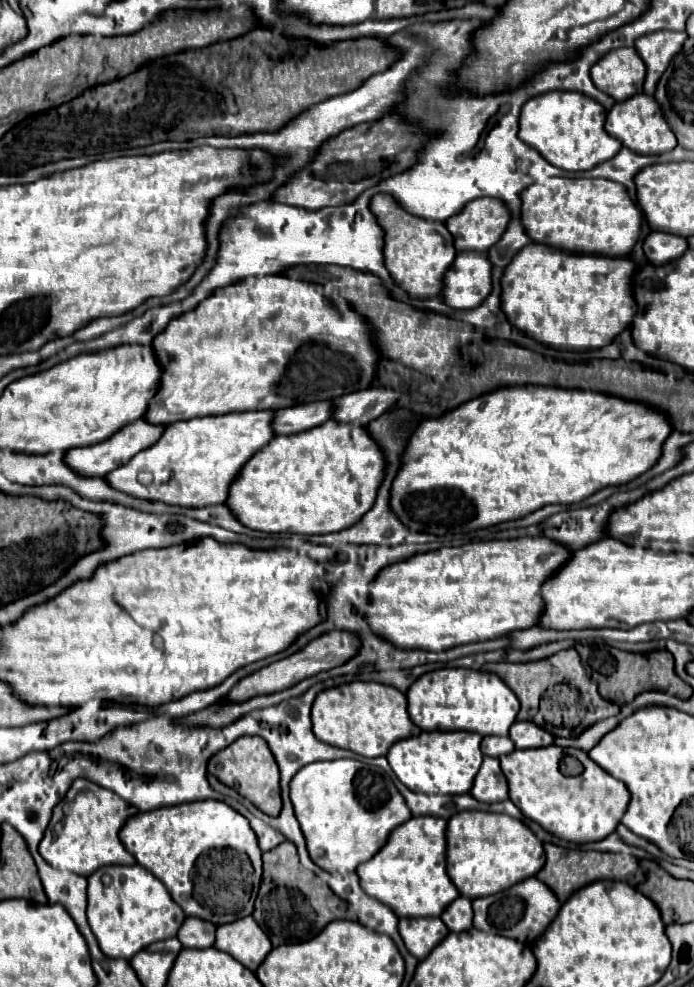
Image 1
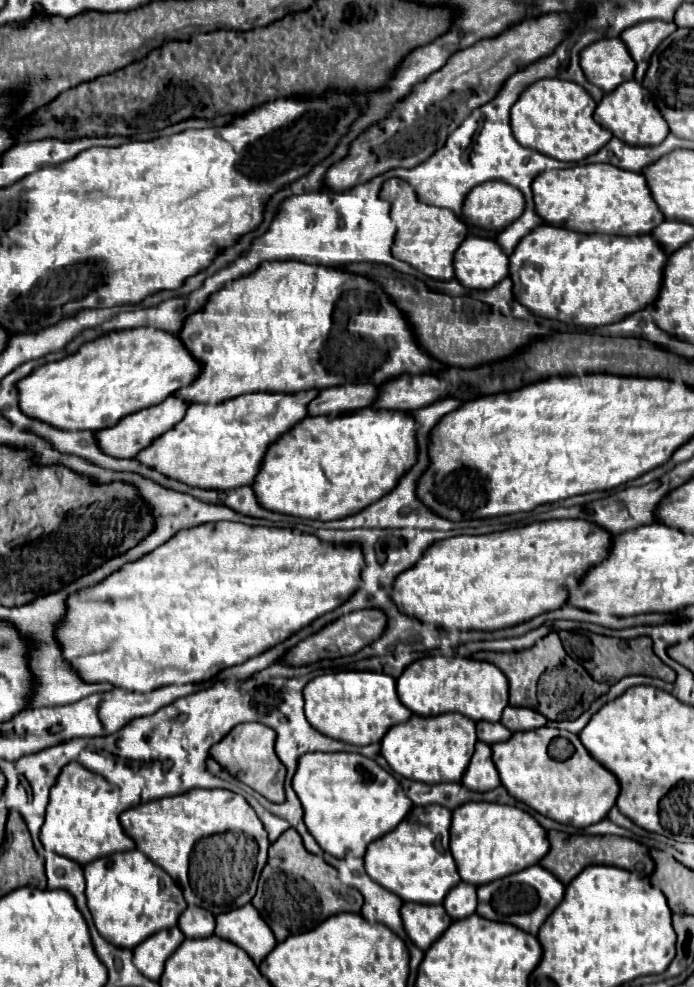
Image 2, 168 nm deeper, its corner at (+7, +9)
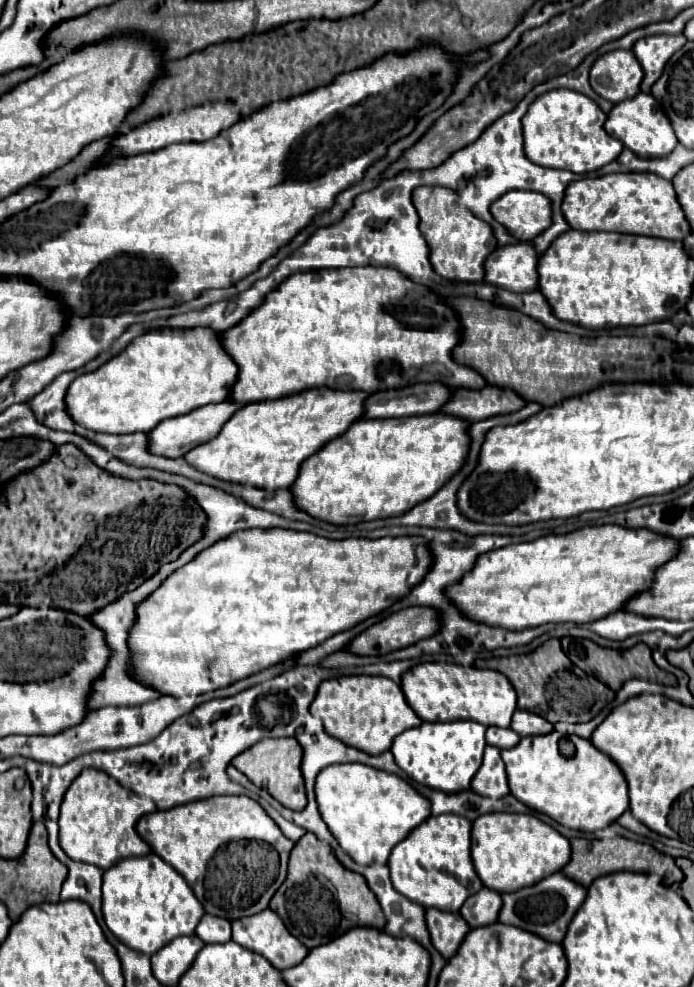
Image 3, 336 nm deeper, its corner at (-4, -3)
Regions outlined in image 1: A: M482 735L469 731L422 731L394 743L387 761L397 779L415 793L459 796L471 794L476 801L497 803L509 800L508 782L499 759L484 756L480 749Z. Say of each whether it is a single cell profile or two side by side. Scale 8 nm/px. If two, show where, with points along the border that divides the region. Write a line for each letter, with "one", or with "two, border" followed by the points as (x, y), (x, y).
A: two, border (484, 756), (473, 779), (470, 793)

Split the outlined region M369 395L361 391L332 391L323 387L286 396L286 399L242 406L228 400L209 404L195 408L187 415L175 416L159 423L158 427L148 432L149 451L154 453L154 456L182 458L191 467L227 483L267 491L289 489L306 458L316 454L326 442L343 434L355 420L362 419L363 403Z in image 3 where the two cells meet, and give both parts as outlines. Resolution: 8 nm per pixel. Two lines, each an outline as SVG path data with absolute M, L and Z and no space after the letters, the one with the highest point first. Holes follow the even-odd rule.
M323 387L286 396L286 399L242 405L227 422L223 423L219 434L191 448L182 459L191 467L227 483L247 485L247 487L267 491L289 489L306 458L316 454L326 442L343 434L355 420L362 419L363 403L369 395L361 391L332 391L328 387Z
M226 400L195 408L187 415L163 420L158 427L148 432L149 451L154 453L154 456L170 457L170 459L182 458L187 451L191 451L191 448L195 448L195 446L199 446L219 434L223 423L227 422L240 407L240 404Z

